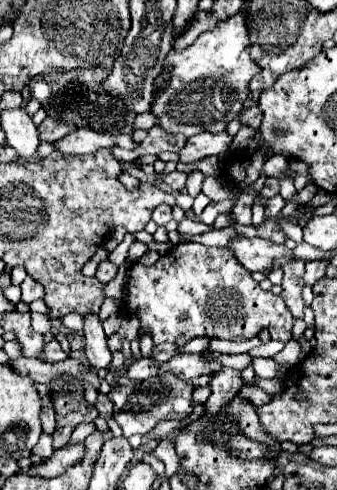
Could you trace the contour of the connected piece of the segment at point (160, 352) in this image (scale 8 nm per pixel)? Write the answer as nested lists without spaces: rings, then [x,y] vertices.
[[[157,344],[151,350],[151,358],[157,362],[169,362],[173,356],[177,354],[177,346],[175,344]]]

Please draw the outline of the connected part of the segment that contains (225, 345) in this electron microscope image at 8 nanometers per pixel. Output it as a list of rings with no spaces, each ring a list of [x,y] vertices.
[[[251,338],[251,340],[245,340],[243,342],[213,339],[204,351],[235,355],[248,353],[251,349],[257,348],[257,346],[261,346],[261,340],[259,338]]]

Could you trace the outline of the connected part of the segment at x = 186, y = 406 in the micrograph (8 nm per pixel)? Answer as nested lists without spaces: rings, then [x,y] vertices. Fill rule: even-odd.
[[[173,374],[161,376],[161,378],[151,378],[151,380],[143,380],[143,384],[139,386],[113,386],[111,392],[107,394],[113,402],[113,416],[117,420],[117,424],[123,430],[123,436],[129,438],[133,434],[147,434],[153,426],[157,426],[157,422],[163,420],[181,420],[185,416],[189,416],[193,412],[193,398],[191,398],[193,386],[185,380],[179,380]]]

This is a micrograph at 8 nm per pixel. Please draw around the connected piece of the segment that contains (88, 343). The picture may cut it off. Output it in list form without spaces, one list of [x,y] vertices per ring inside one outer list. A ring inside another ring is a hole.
[[[85,316],[85,356],[95,370],[107,368],[111,364],[111,350],[107,346],[107,336],[101,328],[99,316]]]

